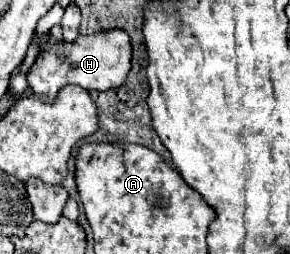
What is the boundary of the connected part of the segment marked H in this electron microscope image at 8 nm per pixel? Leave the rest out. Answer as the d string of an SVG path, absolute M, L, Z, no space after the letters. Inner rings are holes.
M112 28L106 32L96 32L90 36L78 36L74 42L56 42L54 46L40 52L34 66L28 72L28 84L34 90L34 94L42 96L56 96L60 88L68 84L76 84L84 90L112 90L120 88L126 82L126 76L130 72L130 60L132 60L132 48L130 38L124 30Z

